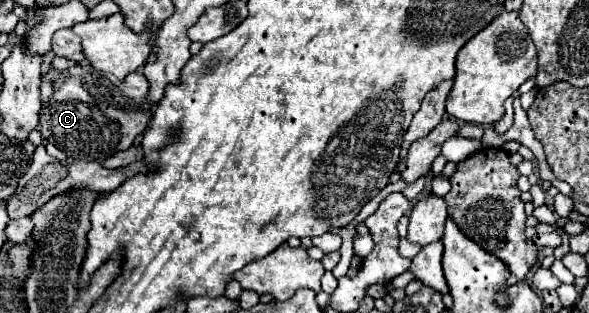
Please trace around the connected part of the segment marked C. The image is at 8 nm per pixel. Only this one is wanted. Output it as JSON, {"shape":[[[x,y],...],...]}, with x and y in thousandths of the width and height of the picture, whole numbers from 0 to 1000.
{"shape":[[[148,198],[134,204],[93,262],[93,300],[83,319],[83,345],[76,339],[70,351],[70,428],[127,511],[175,518],[222,473],[226,447],[246,422],[256,383],[250,300],[253,262],[239,230],[222,230],[212,256],[202,256],[192,236],[158,224]]]}

